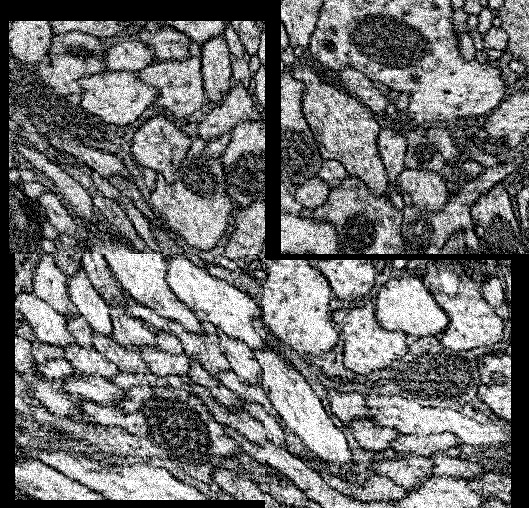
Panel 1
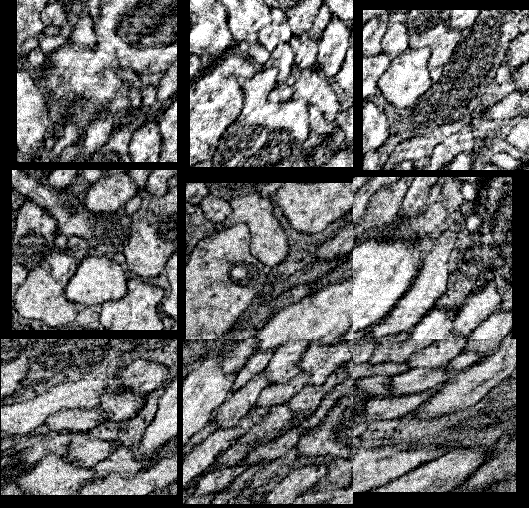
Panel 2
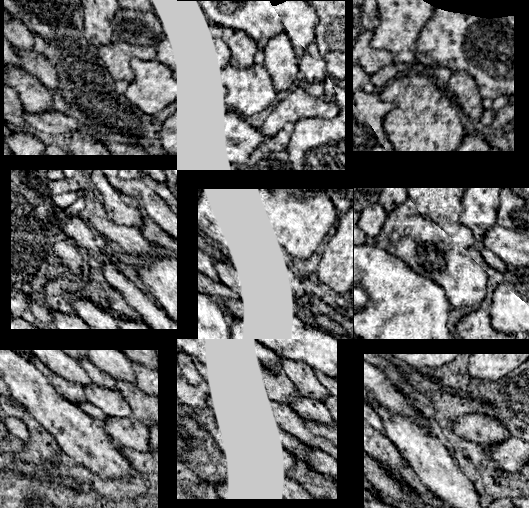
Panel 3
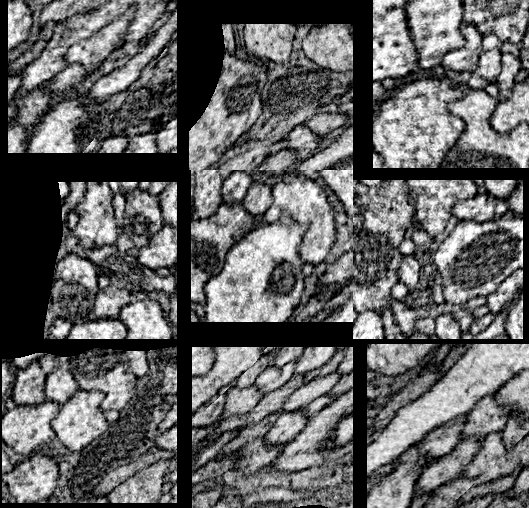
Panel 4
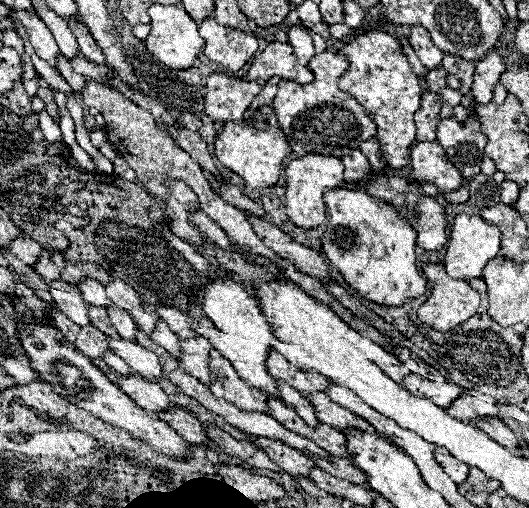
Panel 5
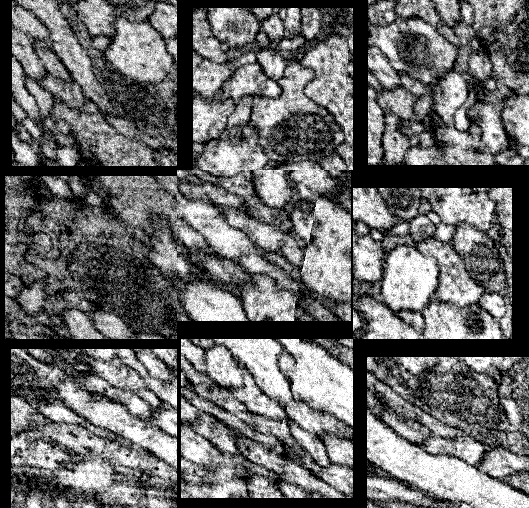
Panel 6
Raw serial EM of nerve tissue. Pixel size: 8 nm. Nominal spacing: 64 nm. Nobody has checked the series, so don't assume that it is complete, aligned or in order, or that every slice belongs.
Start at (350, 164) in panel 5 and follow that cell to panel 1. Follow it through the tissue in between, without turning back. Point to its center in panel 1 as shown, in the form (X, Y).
(313, 193)

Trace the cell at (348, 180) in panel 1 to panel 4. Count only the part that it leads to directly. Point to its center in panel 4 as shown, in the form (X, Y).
(199, 249)

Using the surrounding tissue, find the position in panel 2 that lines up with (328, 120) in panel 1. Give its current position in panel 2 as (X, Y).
(208, 119)

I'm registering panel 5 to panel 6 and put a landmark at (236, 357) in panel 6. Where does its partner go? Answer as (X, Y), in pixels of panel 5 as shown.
(224, 356)

